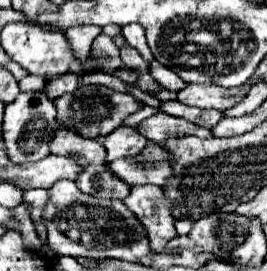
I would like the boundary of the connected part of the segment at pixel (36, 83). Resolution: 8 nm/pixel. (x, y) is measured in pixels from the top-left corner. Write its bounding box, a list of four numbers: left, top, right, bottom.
[19,74,45,92]

